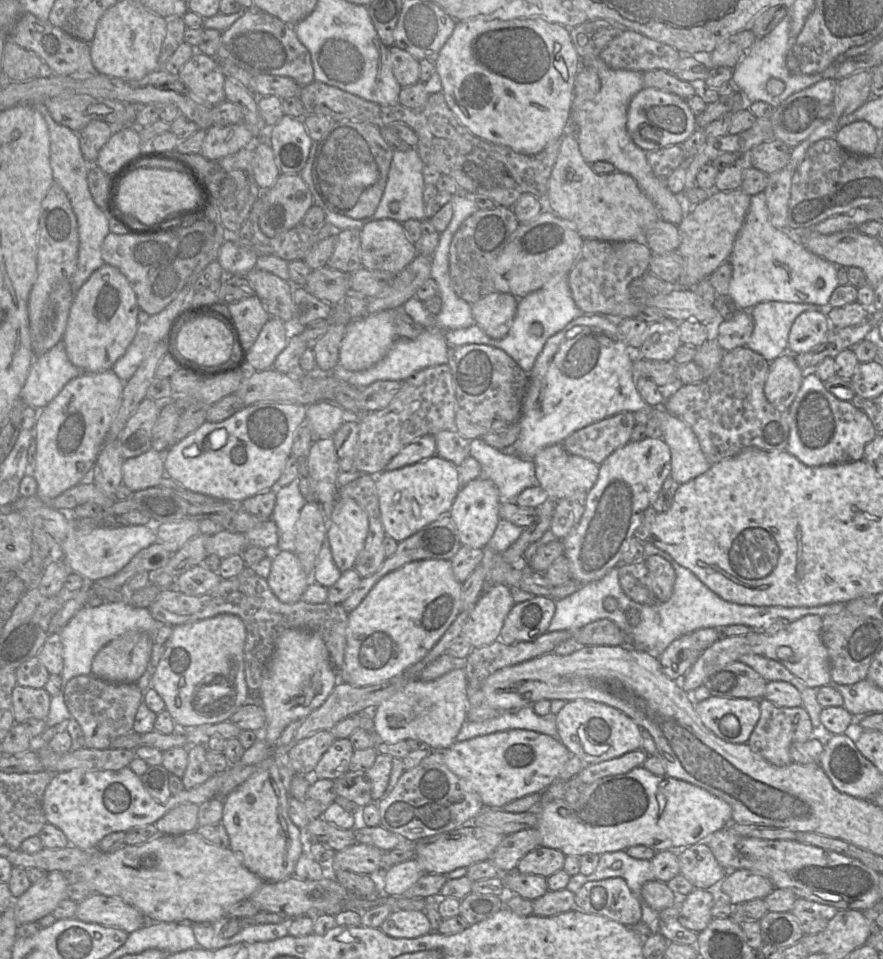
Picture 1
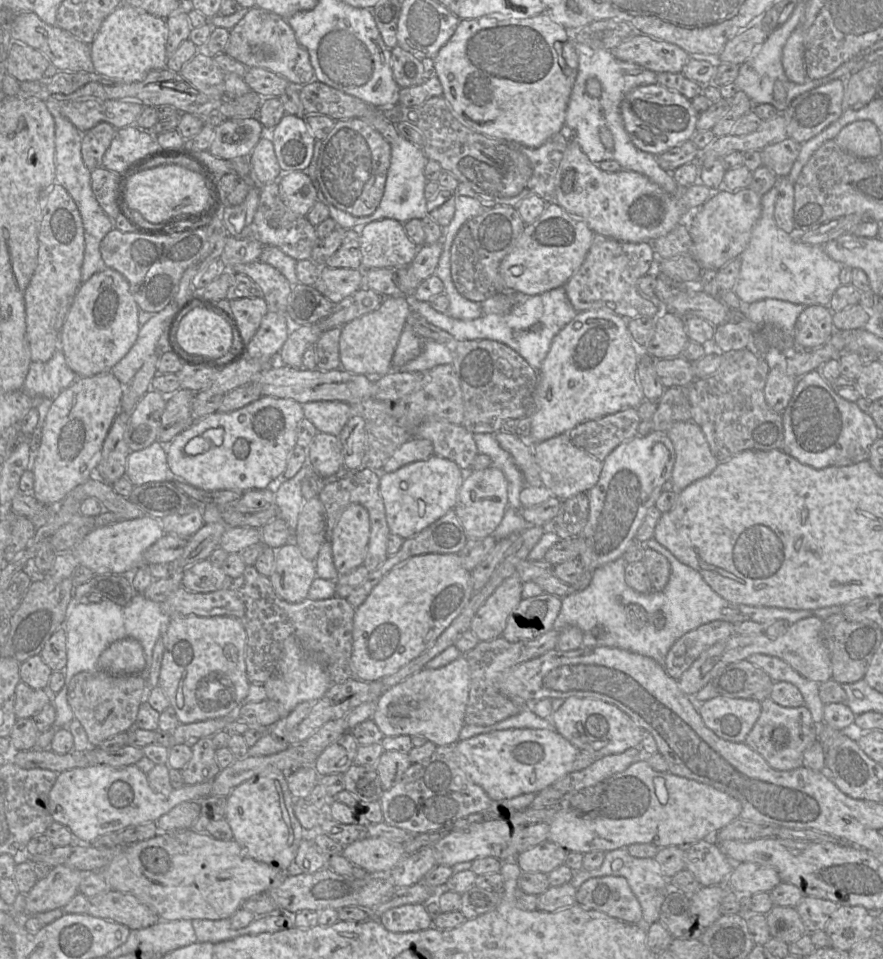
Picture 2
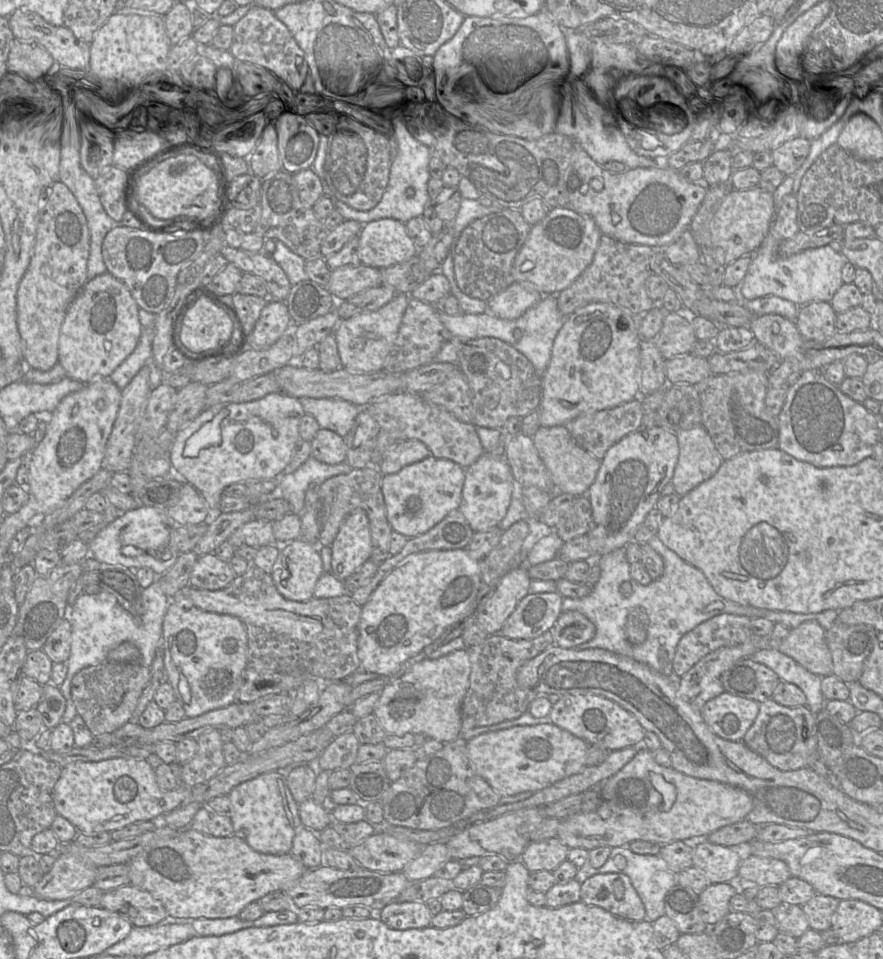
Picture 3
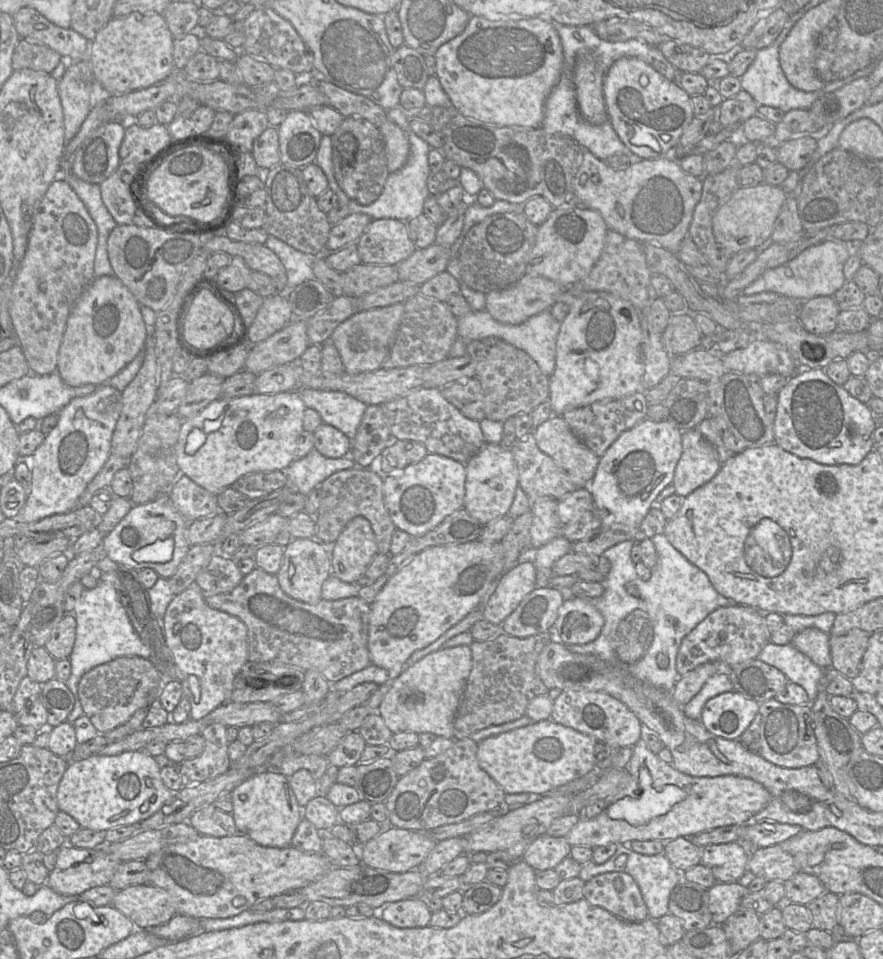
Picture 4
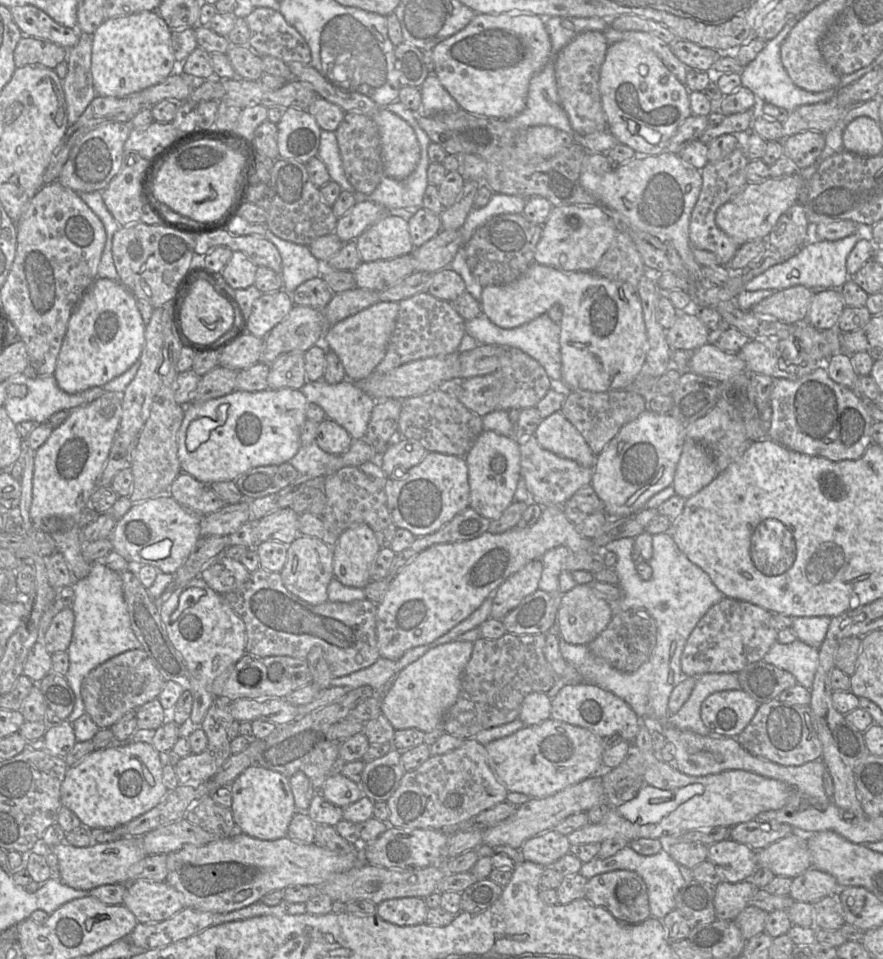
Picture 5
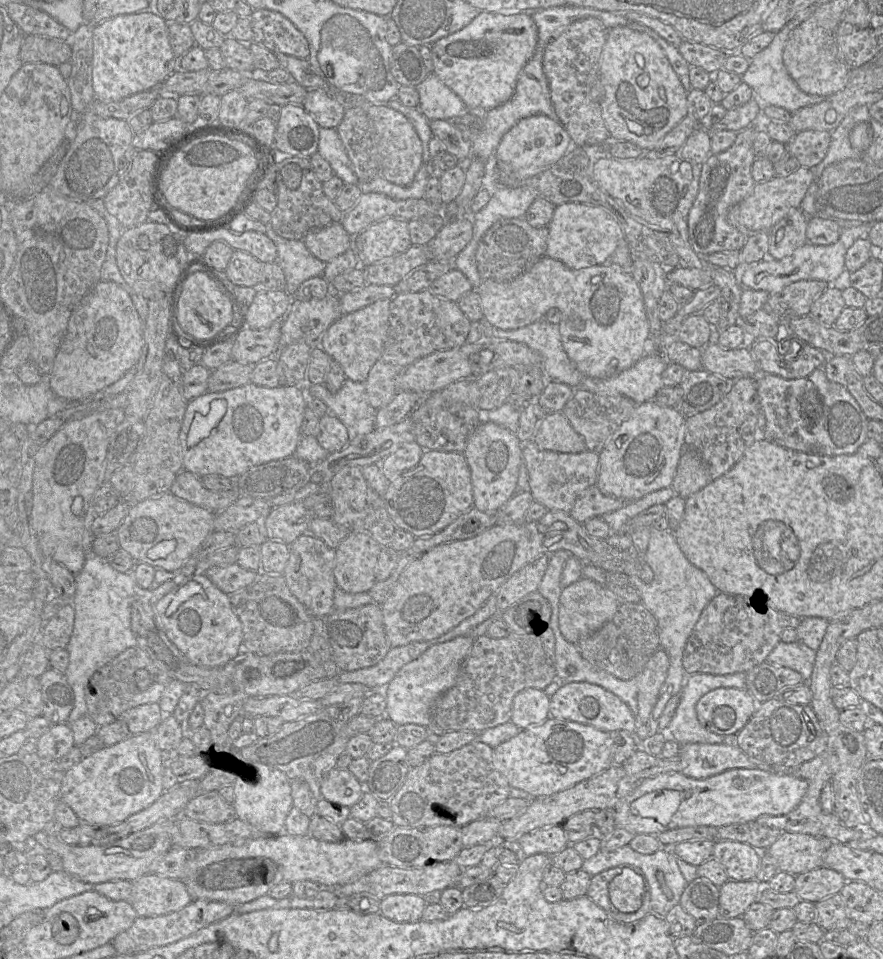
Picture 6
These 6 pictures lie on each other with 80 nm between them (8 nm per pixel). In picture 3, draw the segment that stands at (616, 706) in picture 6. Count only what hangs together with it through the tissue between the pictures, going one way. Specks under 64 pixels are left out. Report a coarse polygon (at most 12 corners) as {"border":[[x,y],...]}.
{"border":[[563,695],[549,721],[609,751],[643,743],[646,730],[616,702]]}

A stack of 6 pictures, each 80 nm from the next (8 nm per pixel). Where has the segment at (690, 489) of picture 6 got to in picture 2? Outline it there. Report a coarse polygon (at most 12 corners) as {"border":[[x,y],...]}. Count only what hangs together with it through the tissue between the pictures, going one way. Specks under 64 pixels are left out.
{"border":[[676,422],[665,433],[680,491],[718,466],[702,429]]}

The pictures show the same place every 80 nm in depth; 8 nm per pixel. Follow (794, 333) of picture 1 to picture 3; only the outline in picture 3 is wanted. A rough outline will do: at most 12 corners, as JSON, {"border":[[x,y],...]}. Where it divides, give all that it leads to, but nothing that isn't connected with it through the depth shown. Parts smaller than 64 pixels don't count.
{"border":[[830,302],[801,306],[795,324],[804,338],[822,342],[836,332]]}

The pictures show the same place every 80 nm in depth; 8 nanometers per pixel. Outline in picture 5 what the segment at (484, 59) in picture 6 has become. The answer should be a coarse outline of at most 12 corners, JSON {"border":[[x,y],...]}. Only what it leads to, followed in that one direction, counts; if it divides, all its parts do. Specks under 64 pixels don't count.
{"border":[[476,13],[432,49],[459,106],[510,119],[552,59],[545,18]]}

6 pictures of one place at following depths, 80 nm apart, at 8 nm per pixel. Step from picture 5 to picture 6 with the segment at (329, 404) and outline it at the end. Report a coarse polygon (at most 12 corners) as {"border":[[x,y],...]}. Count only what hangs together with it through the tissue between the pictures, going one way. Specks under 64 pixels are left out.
{"border":[[346,379],[336,393],[325,384],[305,384],[308,397],[352,435],[376,428],[378,410],[364,382]]}

